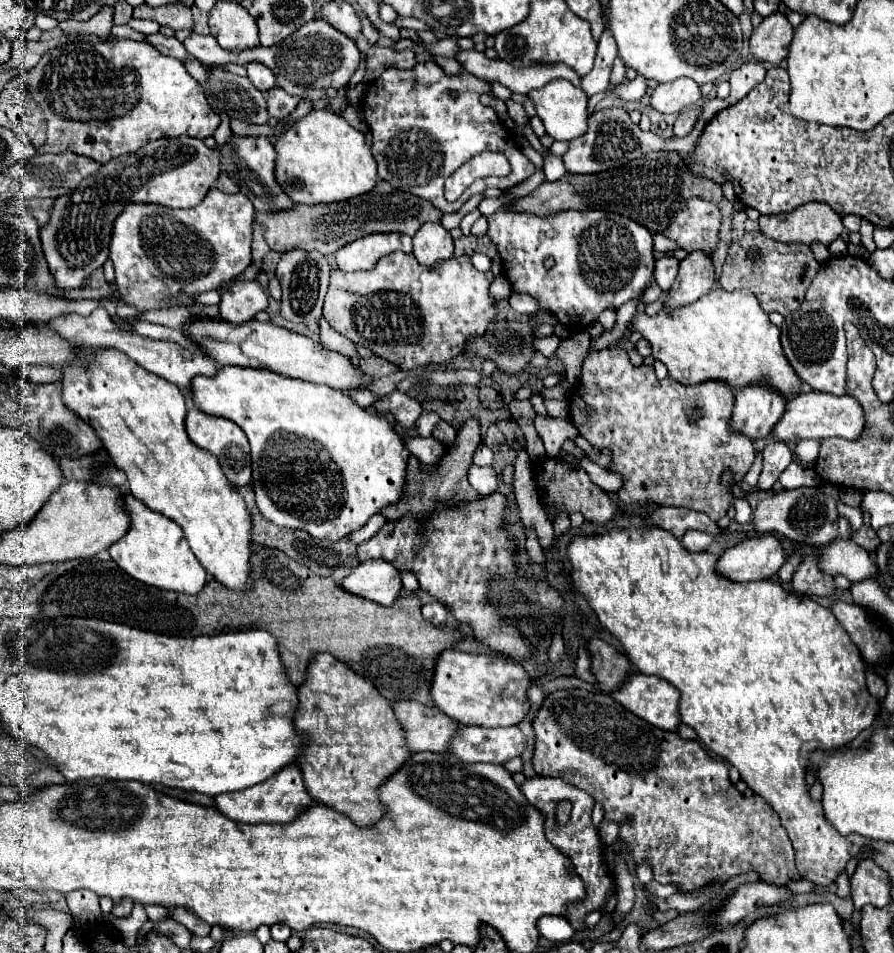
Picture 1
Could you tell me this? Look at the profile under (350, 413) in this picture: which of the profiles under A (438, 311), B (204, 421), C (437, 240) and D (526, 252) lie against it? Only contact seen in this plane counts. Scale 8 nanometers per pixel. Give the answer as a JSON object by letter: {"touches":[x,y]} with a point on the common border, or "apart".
{"A":"apart","B":{"touches":[239,428]},"C":"apart","D":"apart"}

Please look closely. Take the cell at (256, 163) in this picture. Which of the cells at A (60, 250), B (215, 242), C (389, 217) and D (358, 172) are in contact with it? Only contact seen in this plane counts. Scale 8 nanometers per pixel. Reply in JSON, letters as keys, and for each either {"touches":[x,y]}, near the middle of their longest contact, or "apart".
{"A":{"touches":[220,159]},"B":{"touches":[249,200]},"C":{"touches":[275,212]},"D":{"touches":[277,179]}}

